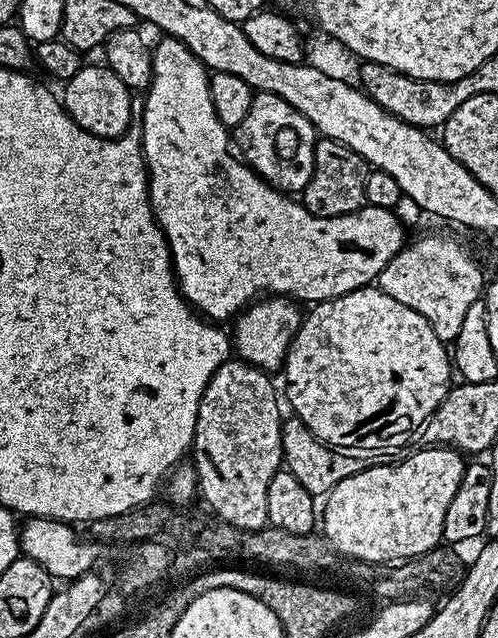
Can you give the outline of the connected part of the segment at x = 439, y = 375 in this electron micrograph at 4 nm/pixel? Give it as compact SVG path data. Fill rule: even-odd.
M368 285L359 287L356 291L345 293L336 299L327 299L324 303L316 303L306 312L305 318L300 322L299 331L295 335L291 347L287 350L287 358L281 368L281 375L287 378L287 399L291 402L294 418L300 419L309 430L321 440L322 443L336 449L362 449L364 452L379 451L382 447L399 447L411 439L411 434L418 432L431 418L433 412L439 408L441 401L446 397L453 380L453 359L448 348L433 333L429 321L421 317L409 305L401 305L401 301L393 301L389 293L380 291L378 286Z

